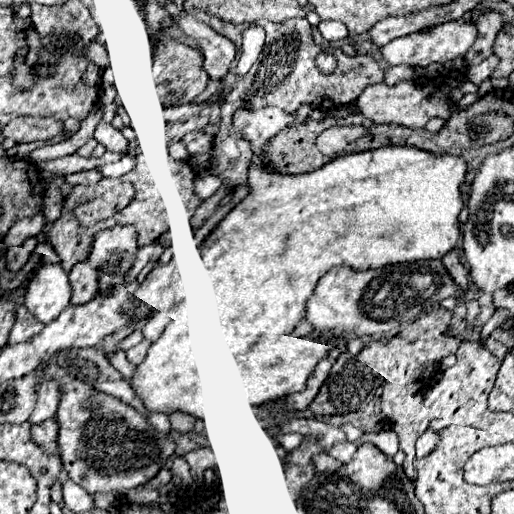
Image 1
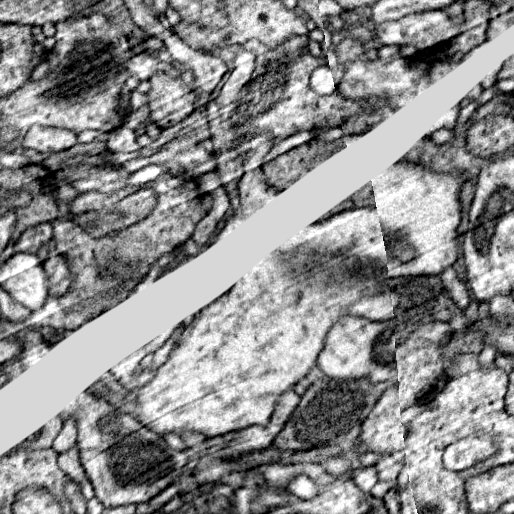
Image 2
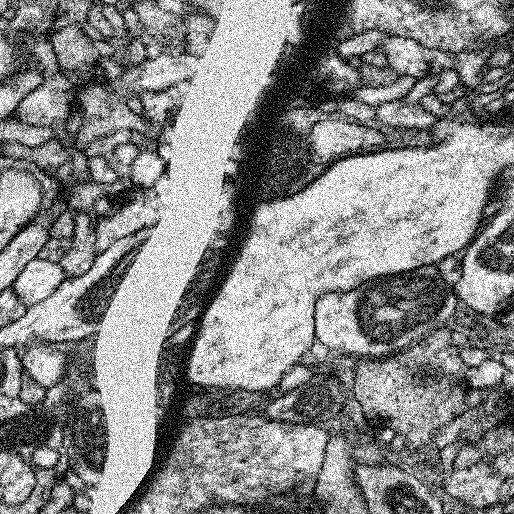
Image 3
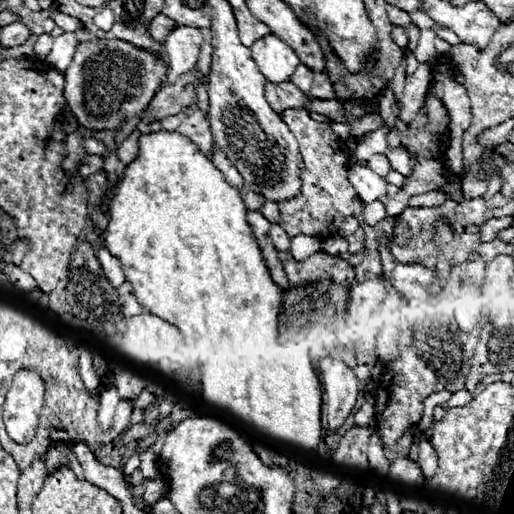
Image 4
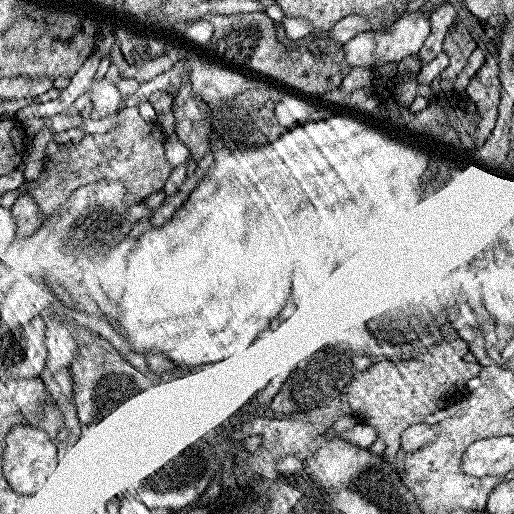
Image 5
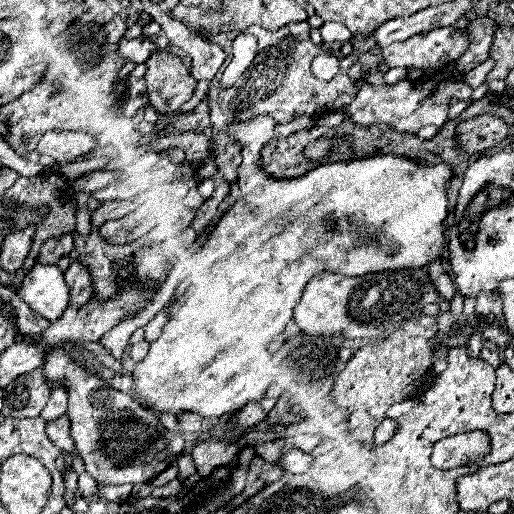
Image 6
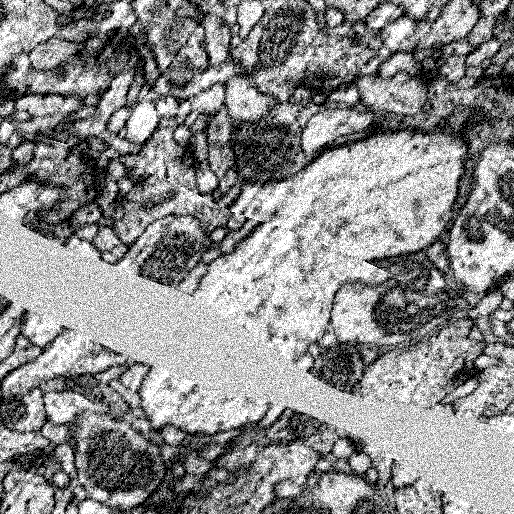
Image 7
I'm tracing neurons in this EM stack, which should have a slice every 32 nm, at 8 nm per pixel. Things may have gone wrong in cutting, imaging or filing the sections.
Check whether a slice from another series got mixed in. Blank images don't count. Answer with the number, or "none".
none

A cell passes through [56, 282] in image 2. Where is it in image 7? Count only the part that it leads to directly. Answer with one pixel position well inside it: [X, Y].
[112, 248]

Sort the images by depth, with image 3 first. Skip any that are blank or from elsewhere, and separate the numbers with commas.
3, 4, 7, 5, 1, 6, 2

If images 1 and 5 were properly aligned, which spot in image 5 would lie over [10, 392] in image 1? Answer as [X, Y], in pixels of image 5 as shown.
[18, 341]

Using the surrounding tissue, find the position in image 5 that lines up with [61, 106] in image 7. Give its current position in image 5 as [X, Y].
[30, 89]

